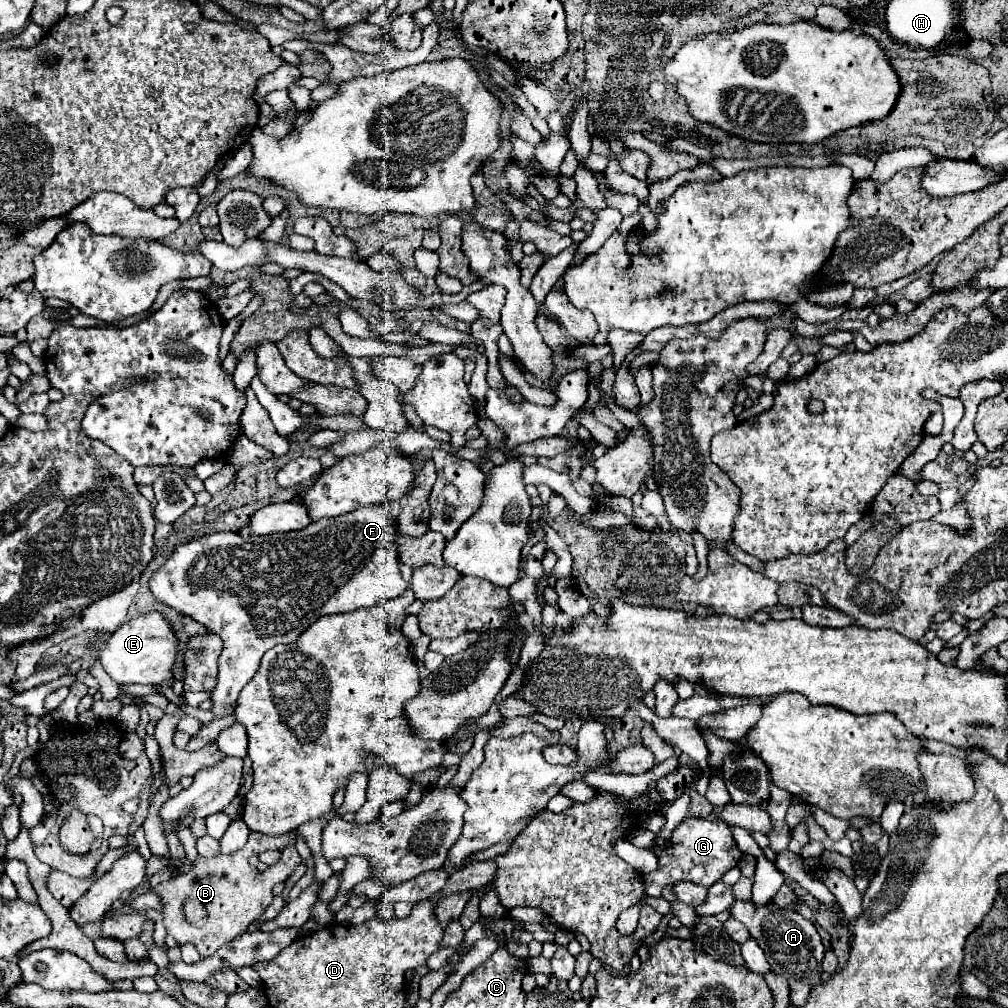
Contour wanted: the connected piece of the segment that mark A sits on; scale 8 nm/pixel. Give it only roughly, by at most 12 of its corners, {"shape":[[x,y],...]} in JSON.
{"shape":[[735,901],[803,1007],[823,981],[821,937],[797,911]]}

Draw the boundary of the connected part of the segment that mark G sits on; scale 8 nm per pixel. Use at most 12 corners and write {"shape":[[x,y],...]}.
{"shape":[[683,819],[657,869],[643,877],[649,897],[691,881],[711,887],[741,851],[727,823]]}

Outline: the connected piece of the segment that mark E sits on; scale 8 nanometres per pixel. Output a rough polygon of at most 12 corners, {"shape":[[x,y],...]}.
{"shape":[[159,613],[123,623],[101,651],[117,683],[173,677],[177,635]]}

